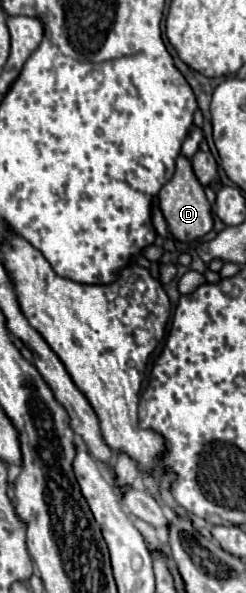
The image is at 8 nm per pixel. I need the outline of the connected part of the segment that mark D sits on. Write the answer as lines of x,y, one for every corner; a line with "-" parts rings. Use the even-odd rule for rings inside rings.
180,155
176,159
176,171
172,175
172,179
160,189
158,193
160,199
160,209
168,221
168,229
172,231
172,235
180,241
196,241
202,235
206,235
212,229
212,215
210,215
210,203
206,201
204,195
204,187
200,185
200,181
196,179
190,159

